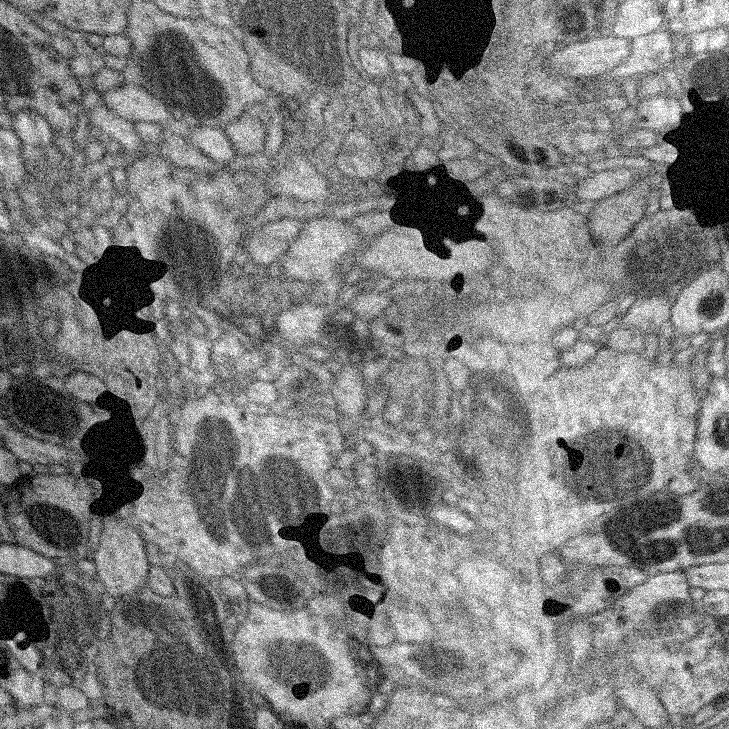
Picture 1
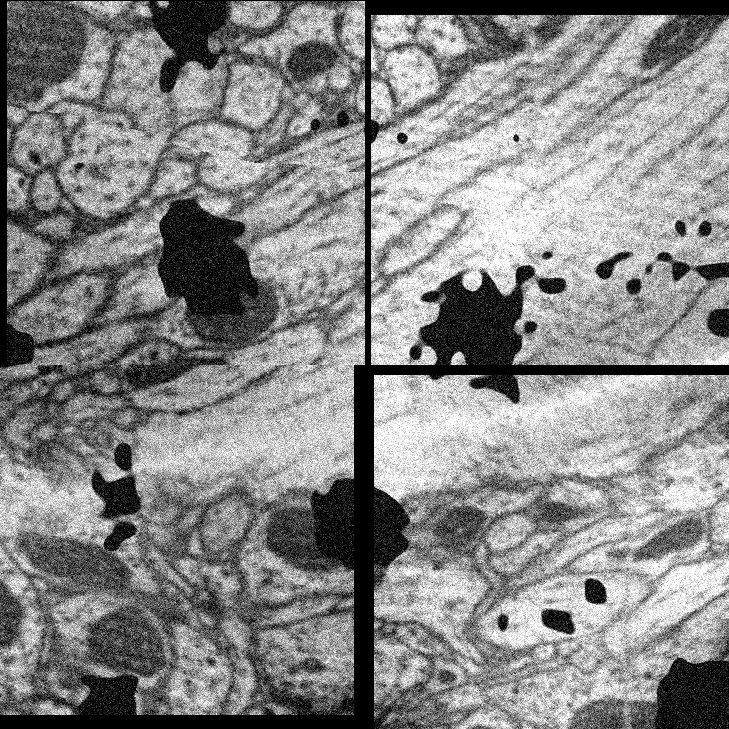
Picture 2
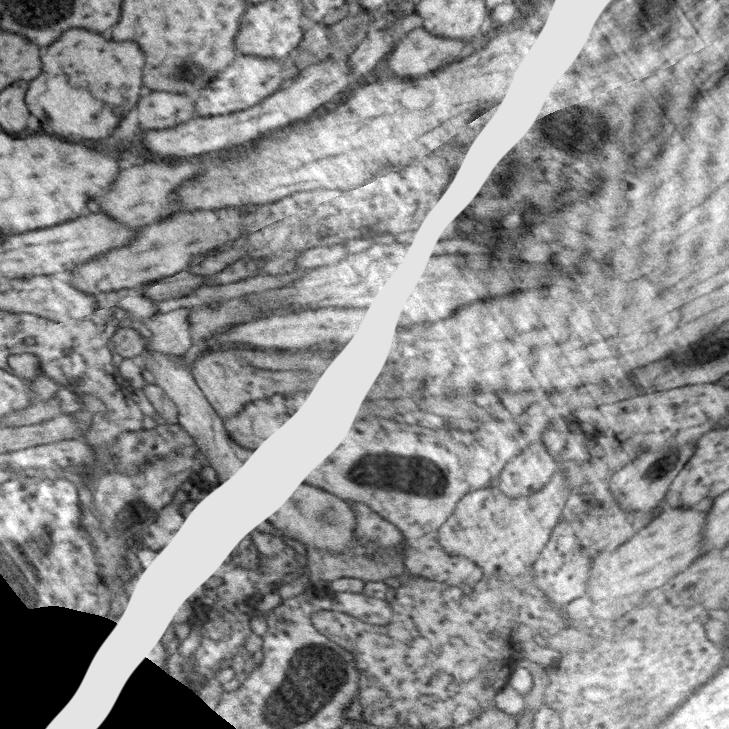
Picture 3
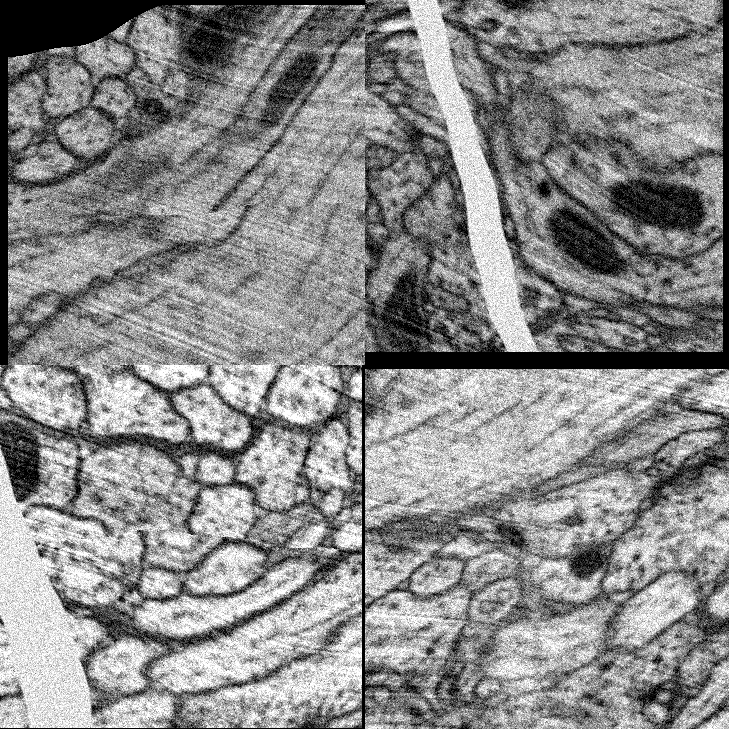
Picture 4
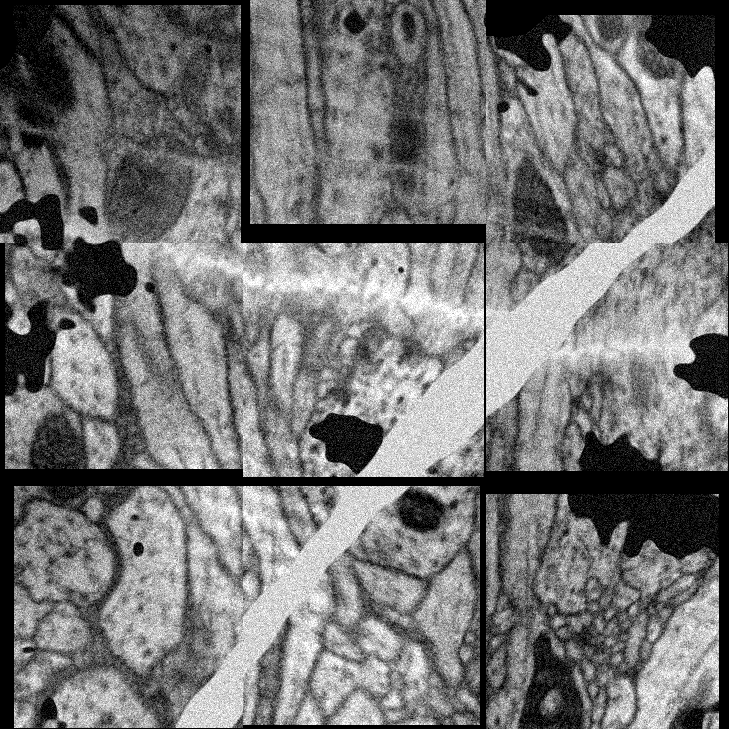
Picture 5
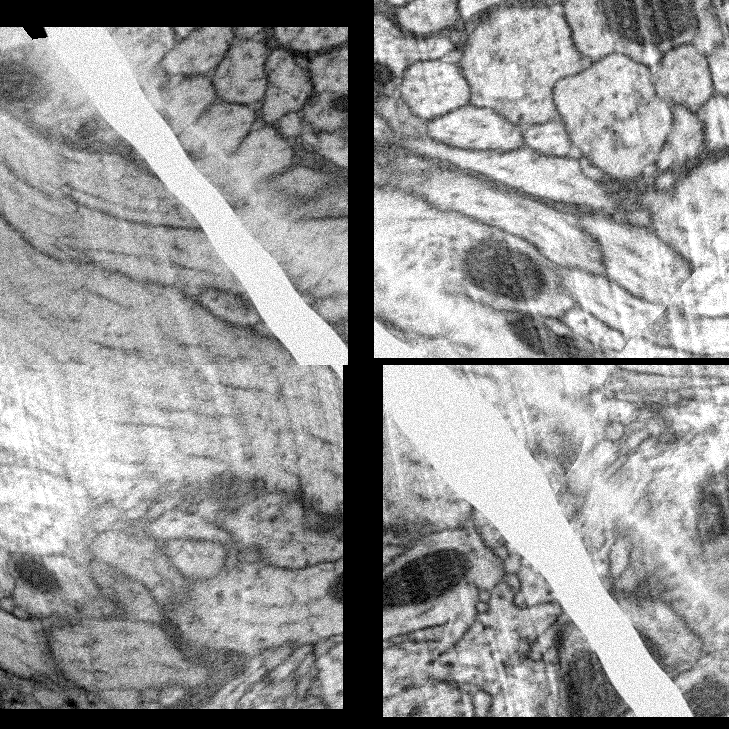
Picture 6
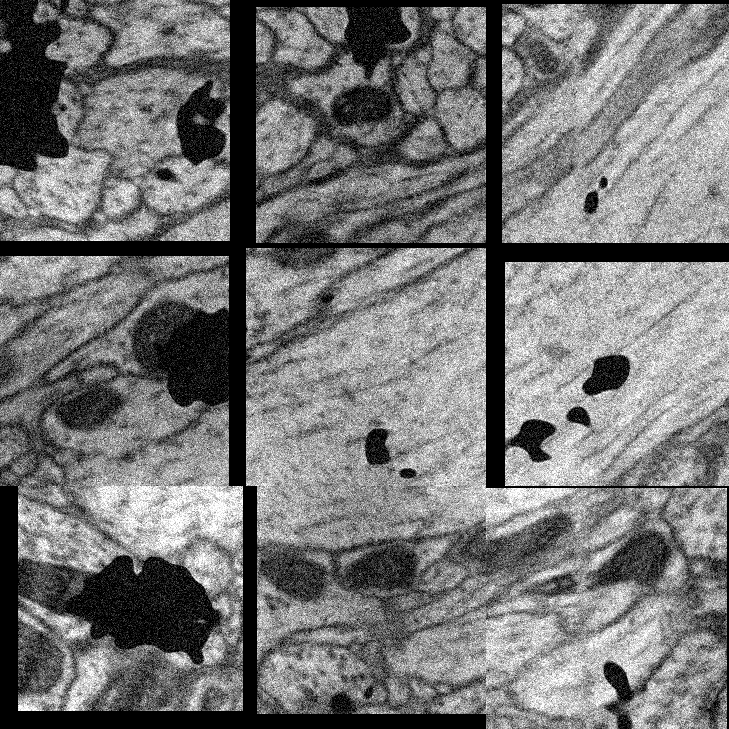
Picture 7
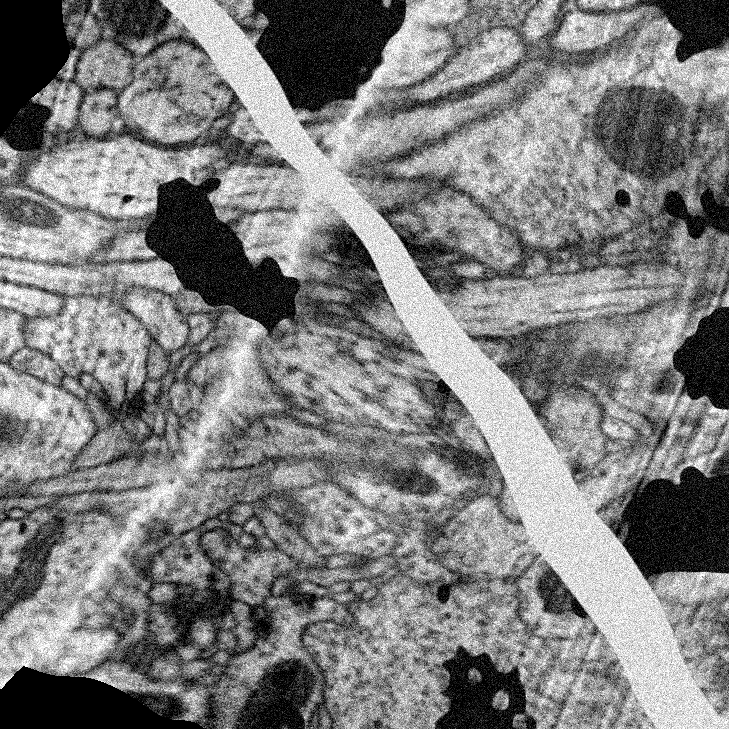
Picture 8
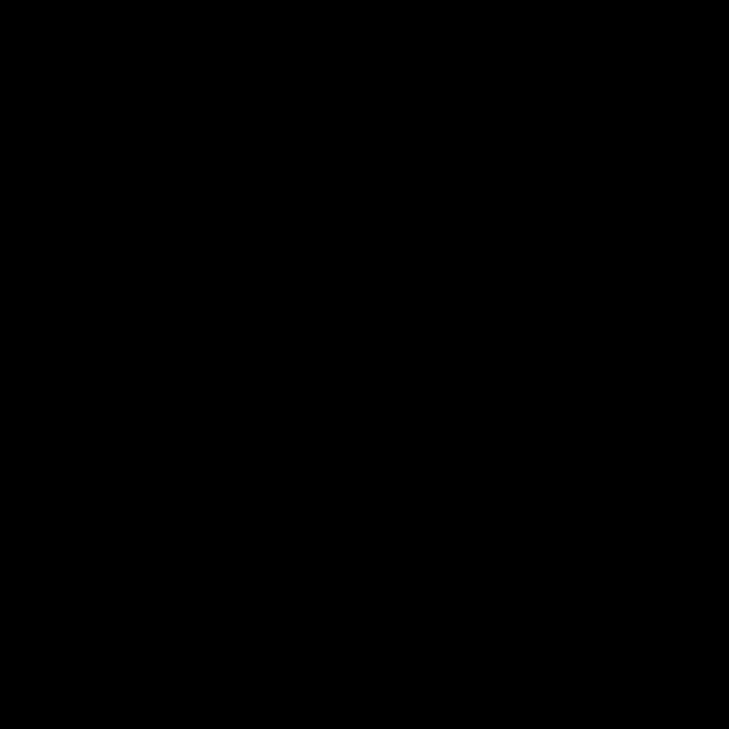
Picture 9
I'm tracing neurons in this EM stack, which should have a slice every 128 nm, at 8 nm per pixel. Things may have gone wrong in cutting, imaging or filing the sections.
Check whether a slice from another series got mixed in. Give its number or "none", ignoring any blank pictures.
1

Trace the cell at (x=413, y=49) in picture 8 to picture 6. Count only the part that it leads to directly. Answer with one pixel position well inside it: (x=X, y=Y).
(x=473, y=128)

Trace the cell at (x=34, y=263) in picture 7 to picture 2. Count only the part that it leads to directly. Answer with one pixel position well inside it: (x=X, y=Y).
(x=127, y=242)

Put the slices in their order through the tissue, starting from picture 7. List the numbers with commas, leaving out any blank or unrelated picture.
7, 2, 6, 4, 3, 8, 5

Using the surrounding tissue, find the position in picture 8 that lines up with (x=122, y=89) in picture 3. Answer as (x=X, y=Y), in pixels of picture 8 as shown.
(x=205, y=105)

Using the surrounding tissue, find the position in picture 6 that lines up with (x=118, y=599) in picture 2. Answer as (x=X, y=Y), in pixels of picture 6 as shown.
(x=645, y=623)

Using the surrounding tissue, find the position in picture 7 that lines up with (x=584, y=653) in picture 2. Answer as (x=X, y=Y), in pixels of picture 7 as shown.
(x=526, y=696)

